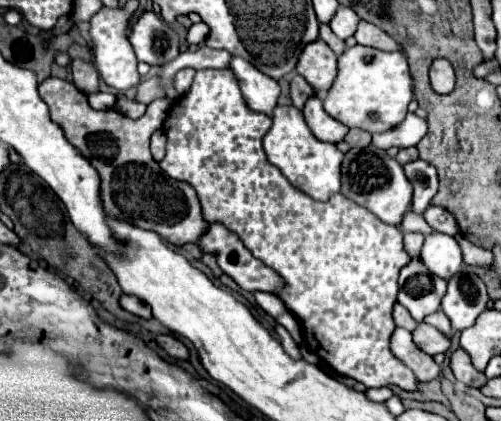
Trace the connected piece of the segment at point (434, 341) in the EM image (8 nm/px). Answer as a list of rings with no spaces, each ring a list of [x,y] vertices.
[[[425,322],[417,324],[417,328],[413,330],[413,342],[415,342],[423,352],[427,352],[427,354],[431,354],[431,356],[435,356],[435,354],[439,354],[439,352],[447,352],[447,348],[449,348],[449,344],[451,344],[451,340],[449,340],[445,334],[441,334],[441,332],[435,330],[433,326],[427,326]]]

